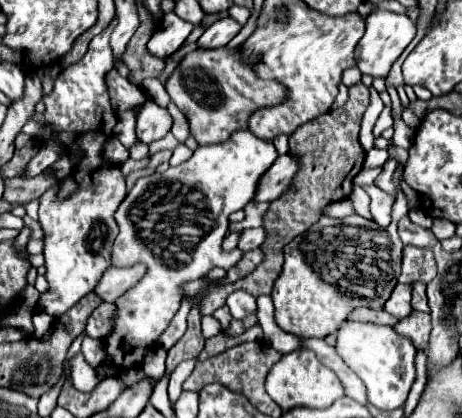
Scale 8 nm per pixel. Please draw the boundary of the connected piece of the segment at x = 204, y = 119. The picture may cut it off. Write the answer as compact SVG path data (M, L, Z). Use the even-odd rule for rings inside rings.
M226 46L216 50L196 48L186 54L166 80L166 92L188 118L190 130L200 146L228 140L232 132L248 128L248 118L252 112L288 100L284 84L260 78L252 64L242 58L240 48Z

